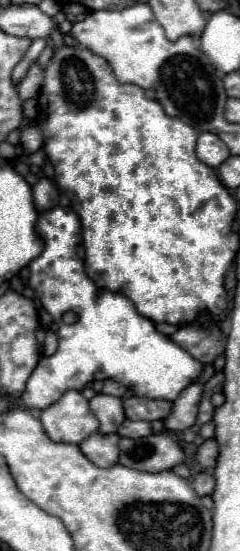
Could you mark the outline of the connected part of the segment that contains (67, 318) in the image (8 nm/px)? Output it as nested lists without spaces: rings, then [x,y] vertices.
[[[56,206],[42,212],[36,222],[44,250],[28,264],[30,282],[40,304],[50,314],[62,314],[58,324],[58,350],[52,356],[40,358],[22,392],[26,408],[44,410],[68,390],[82,390],[94,380],[116,380],[128,386],[136,396],[156,400],[176,400],[178,394],[192,384],[202,366],[186,350],[170,338],[156,332],[154,322],[140,316],[124,294],[98,288],[84,272],[84,246],[80,218],[74,210]]]

